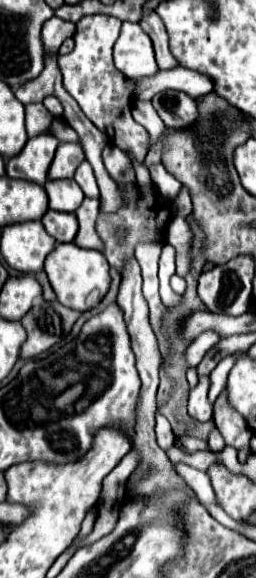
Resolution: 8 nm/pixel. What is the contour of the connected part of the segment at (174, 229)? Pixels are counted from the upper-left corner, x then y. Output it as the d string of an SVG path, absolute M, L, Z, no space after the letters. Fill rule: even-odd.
M175 216L169 222L167 234L165 234L167 244L171 244L175 248L175 274L185 278L191 266L191 240L193 240L193 232L189 228L189 222L181 216Z

